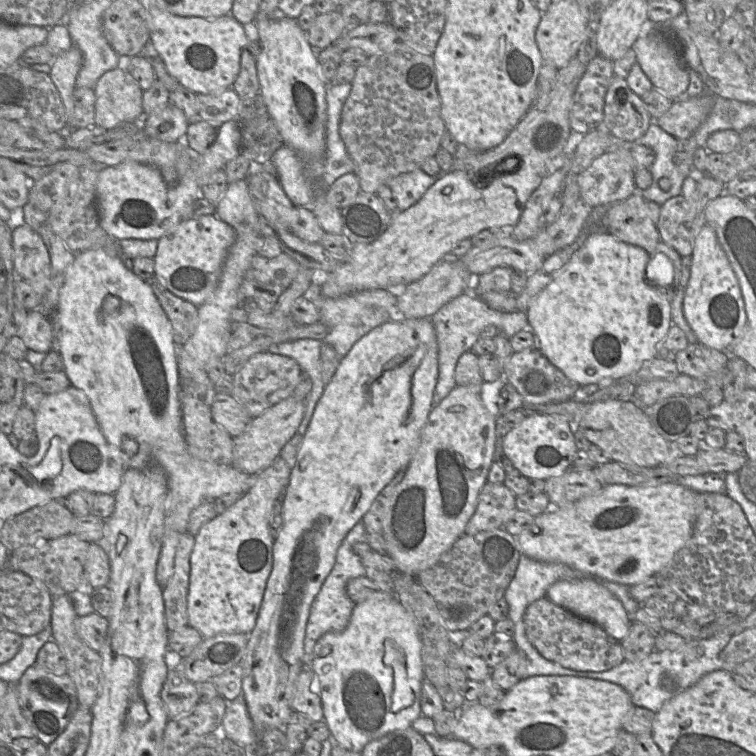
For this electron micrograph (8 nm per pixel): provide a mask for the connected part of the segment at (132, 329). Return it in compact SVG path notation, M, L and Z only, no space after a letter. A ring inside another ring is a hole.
M101 248L89 249L80 253L75 253L74 261L69 266L64 283L60 289L57 309L55 314L52 316L51 323L53 324L53 347L55 347L55 349L52 350L57 350L60 353L64 363L64 372L69 378L71 385L82 390L87 395L92 411L107 443L109 446L115 449L115 459L121 459L126 469L147 469L150 467L159 467L167 476L168 492L164 502L164 532L161 550L156 565L156 580L163 588L167 585L174 572L174 556L176 547L180 536L187 532L189 516L192 510L203 502L213 502L216 498L229 493L238 493L244 495L255 484L255 476L237 470L231 465L215 464L196 459L190 454L182 428L180 378L177 368L177 346L173 340L173 329L171 323L151 287L146 283L146 281L138 277L132 270L126 268L124 260L121 256L111 256ZM109 294L115 295L121 299L121 307L118 312L101 318L99 315L102 302ZM124 436L133 437L138 442L139 449L136 454L127 455L122 450L122 439Z

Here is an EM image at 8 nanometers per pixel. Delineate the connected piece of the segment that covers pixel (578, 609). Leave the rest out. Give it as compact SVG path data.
M593 577L559 580L548 588L545 597L572 614L599 625L619 642L628 634L632 617L628 616L621 602Z

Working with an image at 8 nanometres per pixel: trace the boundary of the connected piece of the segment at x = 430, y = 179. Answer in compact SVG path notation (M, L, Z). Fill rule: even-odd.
M419 168L388 180L387 185L397 201L397 212L405 211L417 203L438 178L438 176L426 174Z

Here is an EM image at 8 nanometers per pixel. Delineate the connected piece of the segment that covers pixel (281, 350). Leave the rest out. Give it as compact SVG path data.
M304 338L272 344L268 351L294 359L302 371L308 373L312 381L312 388L306 400L303 419L298 427L298 434L304 436L311 421L316 405L324 391L326 384L321 376L320 351L323 341Z

